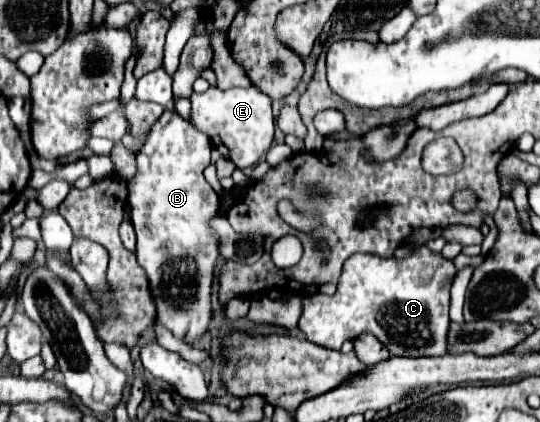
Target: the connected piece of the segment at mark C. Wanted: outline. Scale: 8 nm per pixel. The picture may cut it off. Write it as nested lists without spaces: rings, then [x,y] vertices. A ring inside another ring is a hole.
[[[417,246],[405,258],[353,254],[333,296],[303,298],[299,328],[313,344],[339,350],[345,340],[373,334],[391,356],[445,356],[449,334],[449,290],[457,268],[453,260]]]

